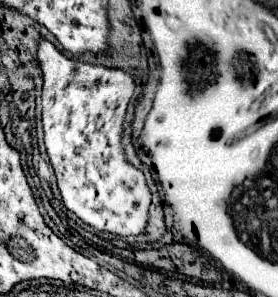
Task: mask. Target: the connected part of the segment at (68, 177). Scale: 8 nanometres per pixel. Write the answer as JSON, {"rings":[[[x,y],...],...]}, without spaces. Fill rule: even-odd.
{"rings":[[[40,40],[38,60],[44,74],[44,144],[64,206],[96,230],[120,236],[142,234],[152,194],[144,174],[126,160],[122,148],[128,102],[136,86],[133,77],[122,77],[124,70],[70,60],[48,40]]]}

